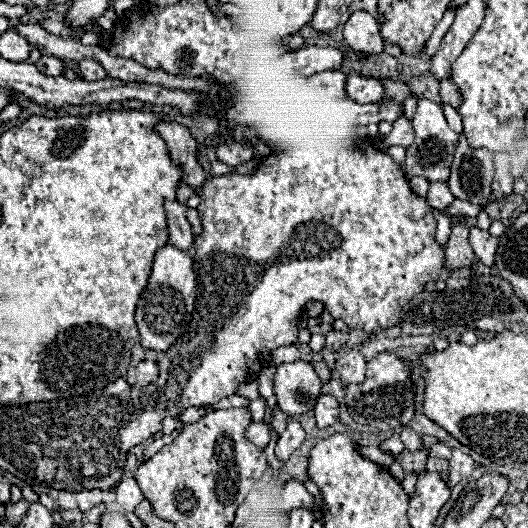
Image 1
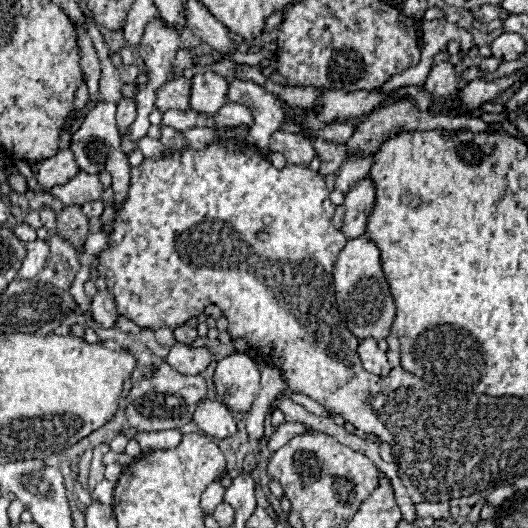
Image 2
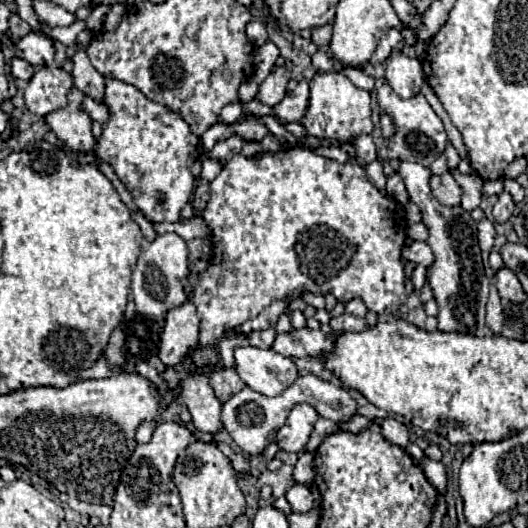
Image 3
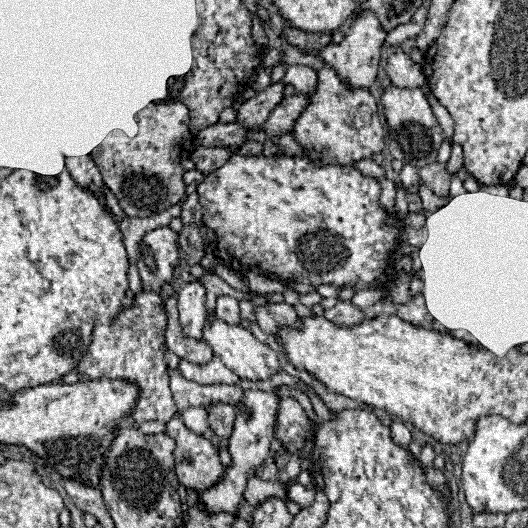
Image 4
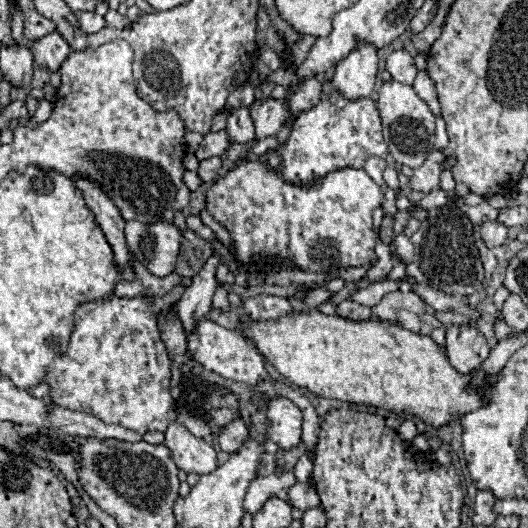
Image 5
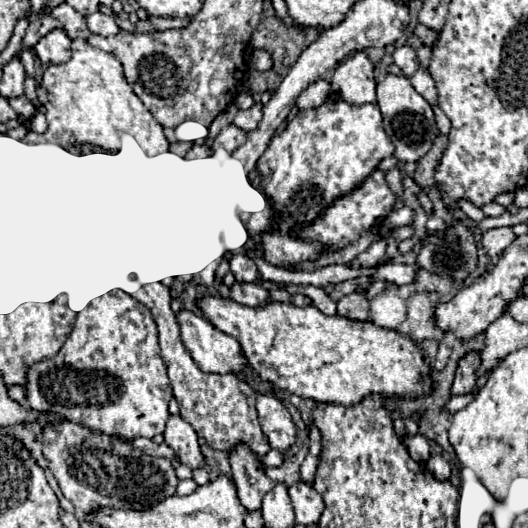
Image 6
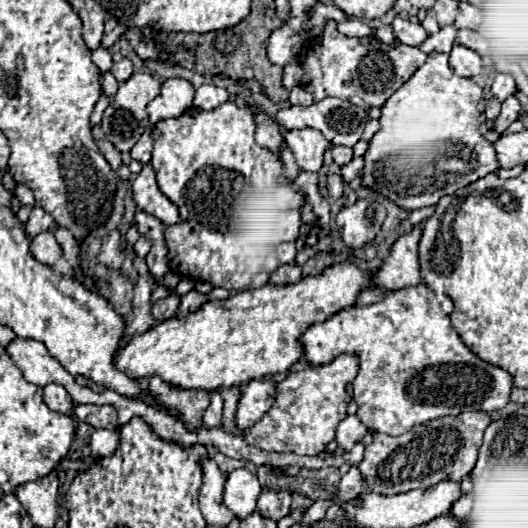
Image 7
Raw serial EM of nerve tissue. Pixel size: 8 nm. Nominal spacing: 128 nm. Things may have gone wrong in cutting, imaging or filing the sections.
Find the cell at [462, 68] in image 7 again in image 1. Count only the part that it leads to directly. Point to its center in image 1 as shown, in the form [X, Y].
[10, 47]

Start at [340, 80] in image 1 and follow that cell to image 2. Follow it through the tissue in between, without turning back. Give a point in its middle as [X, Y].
[208, 92]

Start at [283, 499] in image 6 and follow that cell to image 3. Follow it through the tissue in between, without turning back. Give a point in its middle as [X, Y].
[271, 527]

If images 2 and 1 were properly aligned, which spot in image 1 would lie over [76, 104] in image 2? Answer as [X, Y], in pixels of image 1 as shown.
[451, 104]

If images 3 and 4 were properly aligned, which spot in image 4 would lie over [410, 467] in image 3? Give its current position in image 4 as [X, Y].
[409, 471]

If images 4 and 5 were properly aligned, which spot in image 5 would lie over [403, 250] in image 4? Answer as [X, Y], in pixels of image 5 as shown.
[400, 250]

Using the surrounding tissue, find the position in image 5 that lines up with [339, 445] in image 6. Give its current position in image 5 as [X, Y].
[341, 438]

